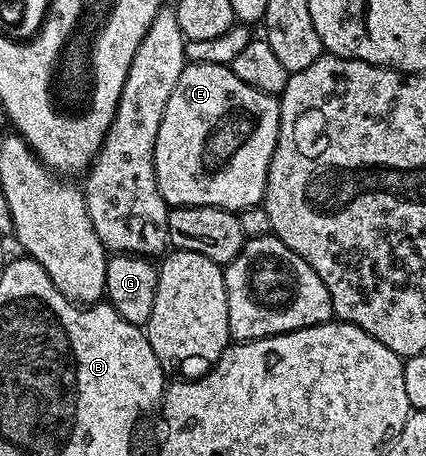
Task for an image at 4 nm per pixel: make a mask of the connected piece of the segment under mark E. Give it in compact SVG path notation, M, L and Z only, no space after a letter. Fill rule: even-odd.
M186 63L183 74L179 74L179 82L175 82L175 90L171 90L171 98L167 98L167 106L163 110L163 122L159 122L159 134L155 138L155 178L157 179L157 185L159 186L159 194L165 200L166 204L173 208L184 208L191 204L206 204L212 208L226 208L229 212L235 212L238 214L244 213L244 208L253 208L262 203L265 198L265 183L267 182L267 170L269 169L269 163L271 162L271 154L275 150L275 142L279 138L279 118L281 117L281 102L280 99L271 94L267 94L263 90L255 90L251 86L247 86L247 82L243 82L236 74L234 74L232 67L224 64L191 64Z

